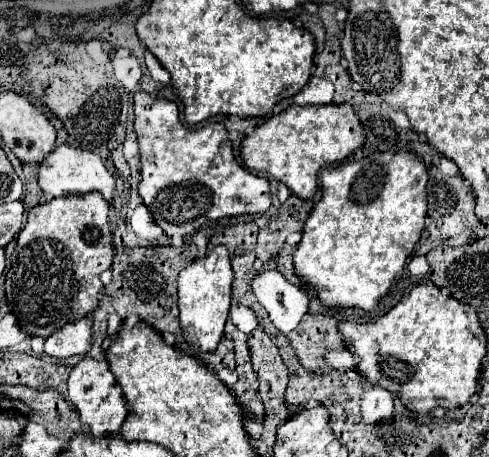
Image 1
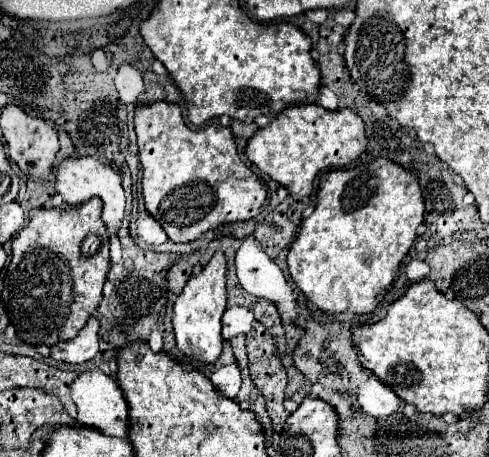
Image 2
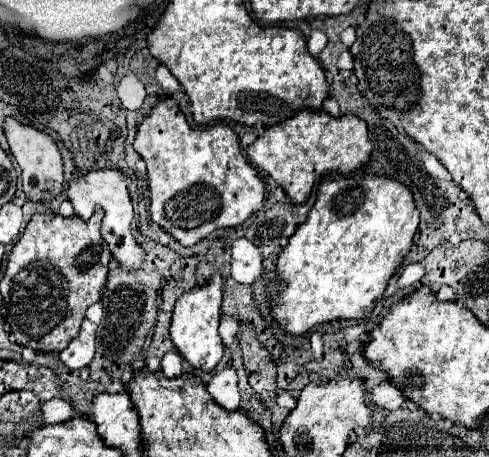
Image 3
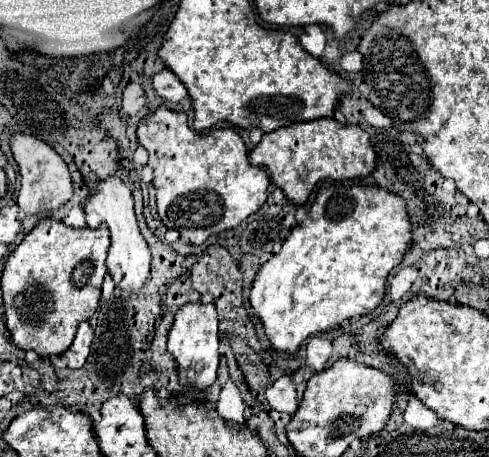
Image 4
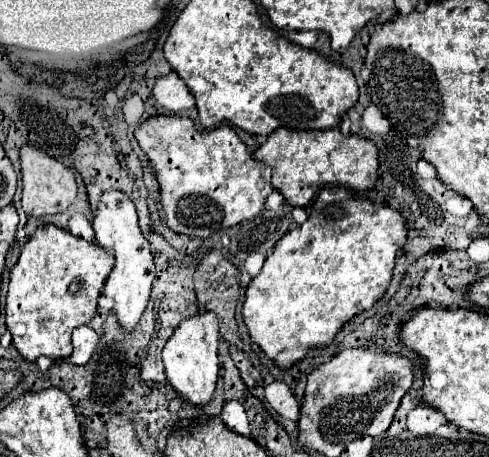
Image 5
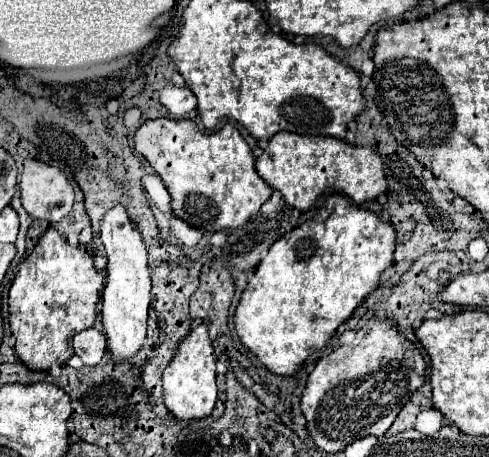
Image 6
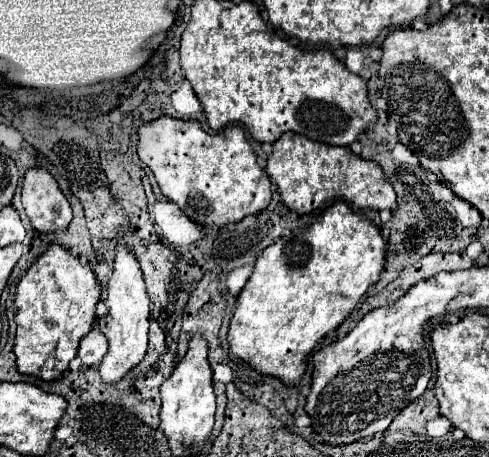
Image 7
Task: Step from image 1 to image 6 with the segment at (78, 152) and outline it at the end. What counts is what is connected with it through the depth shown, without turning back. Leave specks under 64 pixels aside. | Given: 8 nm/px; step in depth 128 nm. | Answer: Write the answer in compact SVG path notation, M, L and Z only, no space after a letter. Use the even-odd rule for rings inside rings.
M114 204L102 220L100 240L108 258L108 278L102 292L102 316L104 334L114 360L126 360L134 356L146 340L146 320L150 308L150 272L148 272L148 250L140 236L140 230L130 220L122 204Z

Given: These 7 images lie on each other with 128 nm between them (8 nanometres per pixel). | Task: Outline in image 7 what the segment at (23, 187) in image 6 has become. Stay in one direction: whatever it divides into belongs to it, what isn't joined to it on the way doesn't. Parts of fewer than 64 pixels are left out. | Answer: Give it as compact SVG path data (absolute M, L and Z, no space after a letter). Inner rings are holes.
M28 168L22 182L22 206L38 232L66 230L72 208L46 168Z

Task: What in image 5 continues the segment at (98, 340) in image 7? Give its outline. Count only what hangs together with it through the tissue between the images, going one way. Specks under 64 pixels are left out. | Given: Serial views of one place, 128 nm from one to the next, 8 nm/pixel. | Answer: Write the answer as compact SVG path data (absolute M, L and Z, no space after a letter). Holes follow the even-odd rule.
M80 326L80 328L76 328L74 330L74 334L72 334L72 344L74 344L74 352L70 354L70 362L72 364L86 364L90 358L92 358L92 354L94 354L94 350L96 350L96 344L98 344L98 334L90 328L90 326Z

